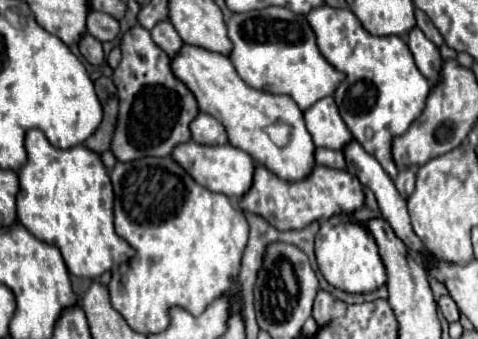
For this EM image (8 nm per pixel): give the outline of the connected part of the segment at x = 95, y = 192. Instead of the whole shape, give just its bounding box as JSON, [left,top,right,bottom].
[17,131,135,277]

